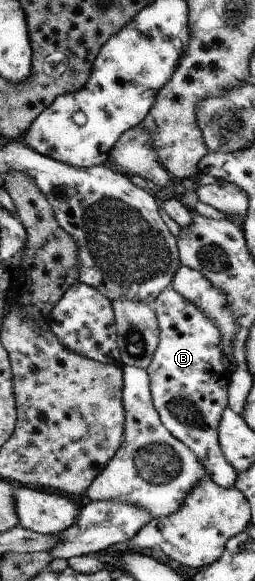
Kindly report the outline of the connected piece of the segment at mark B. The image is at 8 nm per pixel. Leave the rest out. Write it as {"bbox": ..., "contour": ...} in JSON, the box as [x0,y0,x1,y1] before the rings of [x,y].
{"bbox":[147,287,237,489],"contour":[[[167,287],[157,298],[154,300],[152,304],[153,310],[156,312],[157,315],[157,322],[160,328],[160,337],[159,337],[159,344],[156,348],[156,351],[153,355],[152,363],[147,367],[147,372],[149,373],[150,378],[150,389],[154,404],[154,409],[158,412],[160,421],[162,425],[172,434],[178,441],[181,441],[183,444],[186,444],[196,457],[198,461],[204,466],[204,469],[210,474],[209,478],[221,488],[230,489],[231,487],[235,486],[237,482],[237,472],[232,469],[232,466],[225,460],[223,453],[221,452],[219,446],[219,425],[221,422],[221,415],[223,411],[229,407],[228,405],[228,390],[229,390],[229,383],[231,380],[231,375],[233,372],[225,365],[225,355],[223,352],[223,345],[222,345],[222,334],[220,330],[217,328],[215,323],[204,314],[203,310],[197,307],[194,303],[190,302],[190,300],[186,300],[185,297],[182,297],[173,287]]]}

